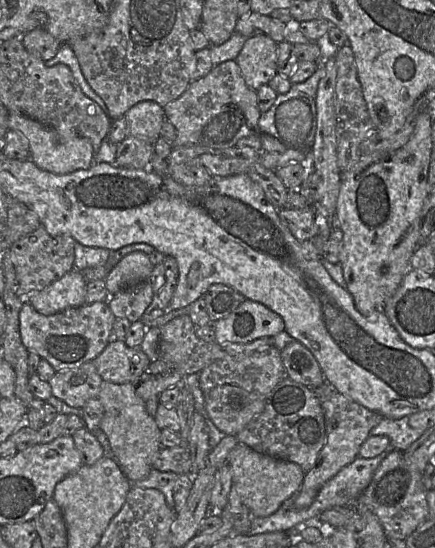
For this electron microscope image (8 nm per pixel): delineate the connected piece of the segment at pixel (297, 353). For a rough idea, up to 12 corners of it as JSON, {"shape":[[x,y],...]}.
{"shape":[[297,340],[281,352],[286,375],[317,389],[326,380]]}

